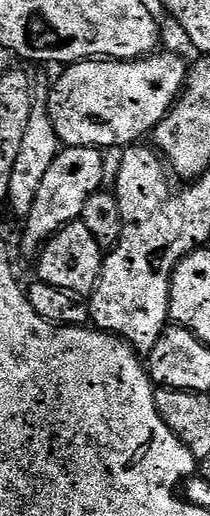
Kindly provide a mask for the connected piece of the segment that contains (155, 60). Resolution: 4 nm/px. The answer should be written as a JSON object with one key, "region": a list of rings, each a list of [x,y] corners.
{"region":[[[160,51],[141,60],[83,60],[62,69],[59,81],[45,97],[48,116],[52,120],[60,145],[68,148],[116,148],[134,145],[142,136],[150,137],[155,128],[175,107],[187,82],[189,64],[171,52]]]}

